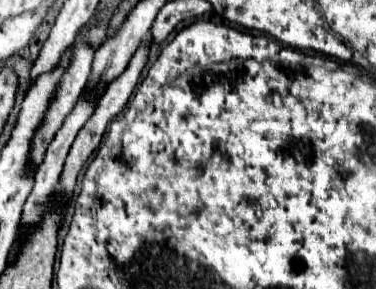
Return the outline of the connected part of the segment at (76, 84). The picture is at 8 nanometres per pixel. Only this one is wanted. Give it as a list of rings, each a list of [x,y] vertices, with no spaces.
[[[77,38],[73,46],[71,66],[67,74],[63,76],[63,80],[59,82],[57,94],[47,110],[47,116],[35,134],[35,140],[33,140],[33,162],[35,164],[43,160],[43,154],[49,142],[53,140],[55,132],[59,130],[59,124],[63,124],[63,118],[67,118],[67,114],[71,112],[71,106],[75,106],[79,94],[83,92],[89,80],[89,74],[91,74],[91,58],[93,58],[91,46],[87,46],[81,38]]]

